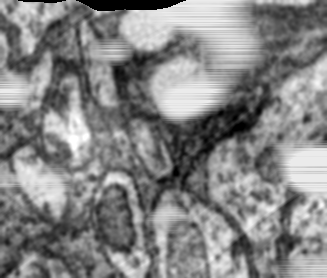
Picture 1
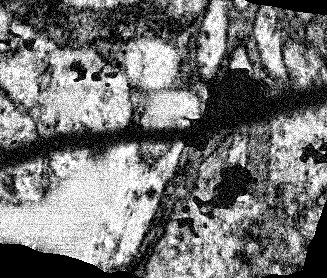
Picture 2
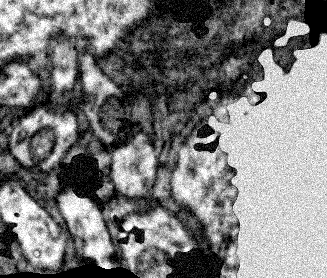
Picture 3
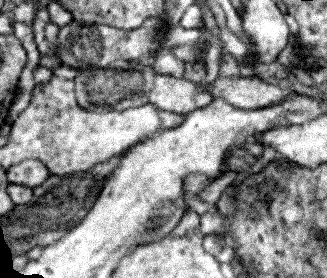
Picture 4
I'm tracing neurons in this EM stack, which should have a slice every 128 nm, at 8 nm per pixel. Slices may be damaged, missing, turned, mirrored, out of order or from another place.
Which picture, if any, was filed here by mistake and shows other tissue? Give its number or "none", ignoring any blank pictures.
4

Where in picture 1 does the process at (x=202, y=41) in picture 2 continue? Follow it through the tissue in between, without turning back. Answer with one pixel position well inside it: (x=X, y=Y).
(x=152, y=149)

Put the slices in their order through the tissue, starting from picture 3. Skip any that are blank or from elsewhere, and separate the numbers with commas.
3, 1, 2

